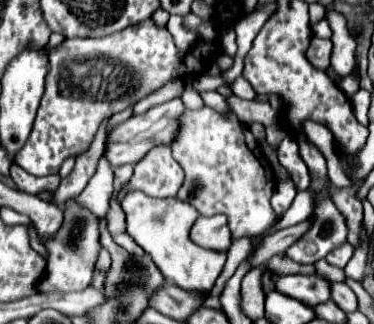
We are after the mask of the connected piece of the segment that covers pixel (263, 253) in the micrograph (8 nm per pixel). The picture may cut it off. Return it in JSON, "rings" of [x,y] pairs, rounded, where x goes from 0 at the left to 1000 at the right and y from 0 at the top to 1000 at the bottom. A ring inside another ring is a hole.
{"rings":[[[834,673],[791,691],[791,698],[775,698],[775,704],[759,704],[727,728],[717,728],[706,741],[706,753],[684,772],[684,784],[674,790],[674,821],[706,821],[706,809],[733,790],[733,784],[759,784],[765,765],[775,753],[786,753],[807,722],[818,722],[829,710],[829,691],[834,691]]]}

